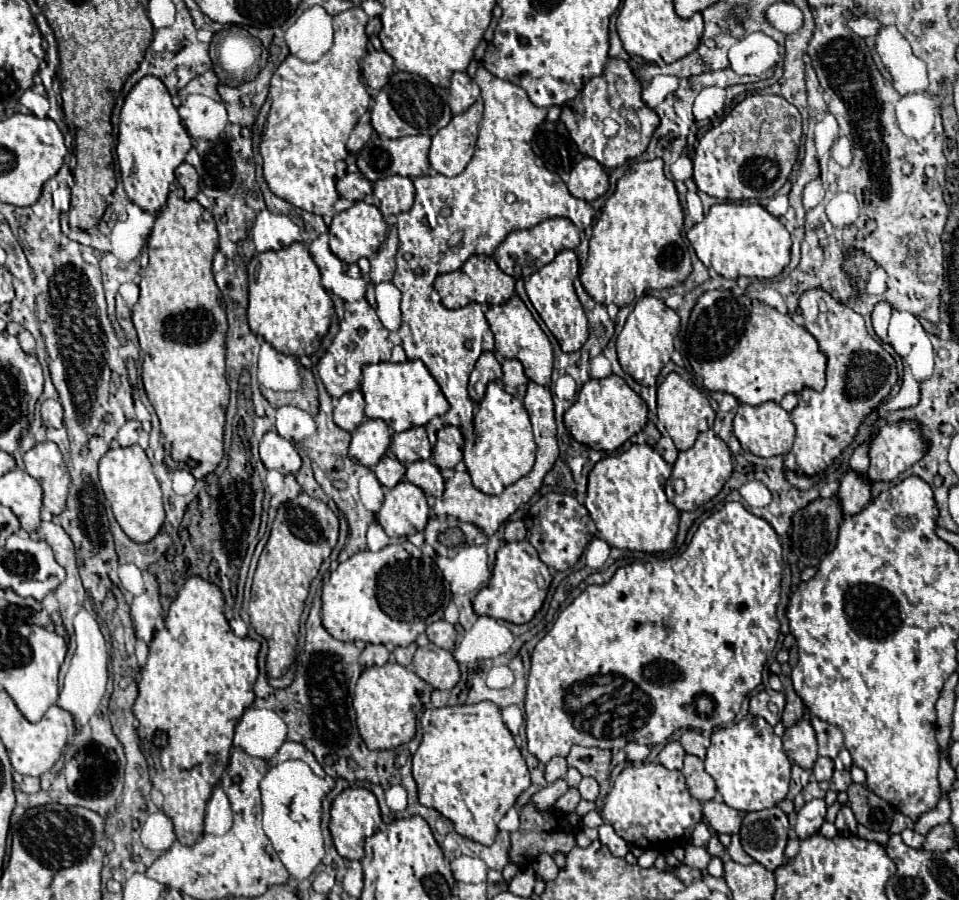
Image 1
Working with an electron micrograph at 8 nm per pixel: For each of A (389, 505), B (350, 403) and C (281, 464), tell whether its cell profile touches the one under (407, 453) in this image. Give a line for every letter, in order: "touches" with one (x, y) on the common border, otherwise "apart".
A: apart
B: apart
C: apart

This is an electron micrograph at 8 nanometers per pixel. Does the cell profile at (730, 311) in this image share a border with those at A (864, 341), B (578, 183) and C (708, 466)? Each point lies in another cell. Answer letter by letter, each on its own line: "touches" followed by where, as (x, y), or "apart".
A: touches (826, 362)
B: apart
C: apart

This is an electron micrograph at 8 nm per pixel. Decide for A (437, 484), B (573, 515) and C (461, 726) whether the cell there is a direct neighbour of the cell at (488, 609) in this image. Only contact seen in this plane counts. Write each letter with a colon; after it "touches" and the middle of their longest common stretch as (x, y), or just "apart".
A: apart
B: touches (537, 555)
C: apart

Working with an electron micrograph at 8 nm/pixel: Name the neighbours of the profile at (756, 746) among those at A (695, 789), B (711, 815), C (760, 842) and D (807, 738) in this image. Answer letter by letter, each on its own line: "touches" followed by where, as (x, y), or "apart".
A: touches (711, 777)
B: touches (730, 806)
C: touches (760, 809)
D: touches (785, 751)

